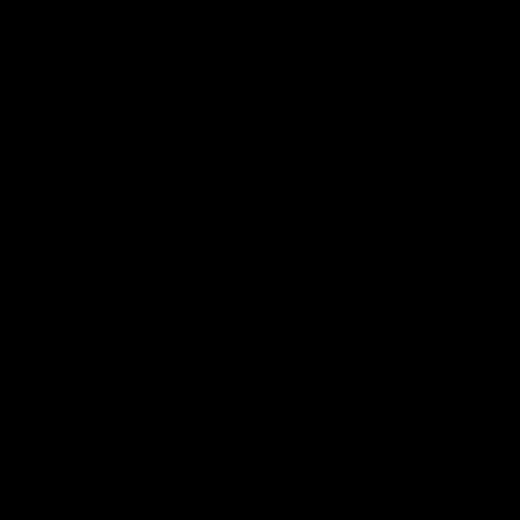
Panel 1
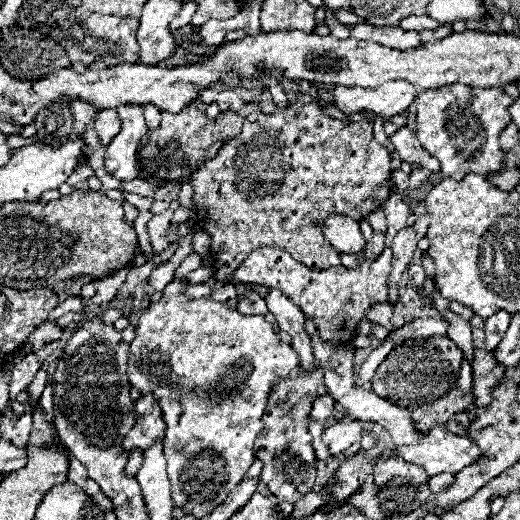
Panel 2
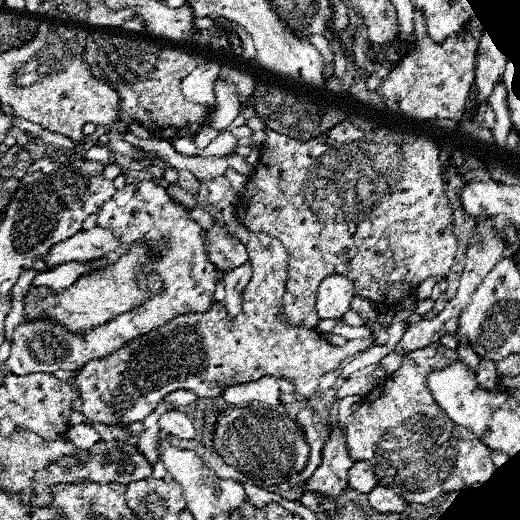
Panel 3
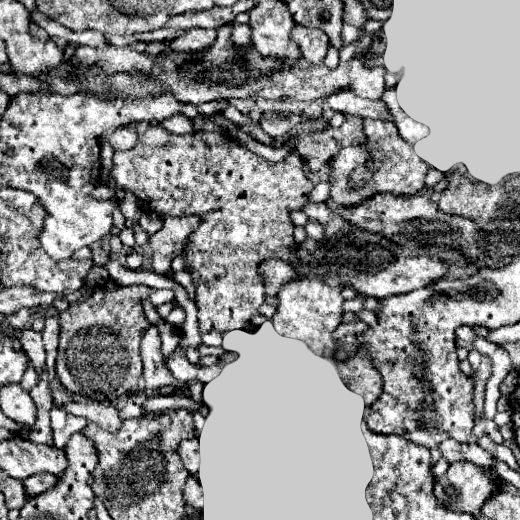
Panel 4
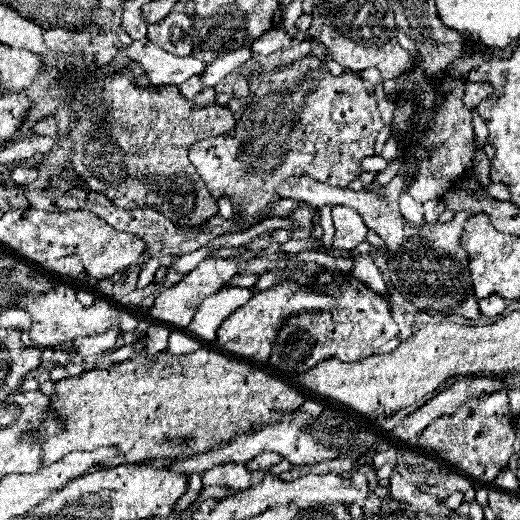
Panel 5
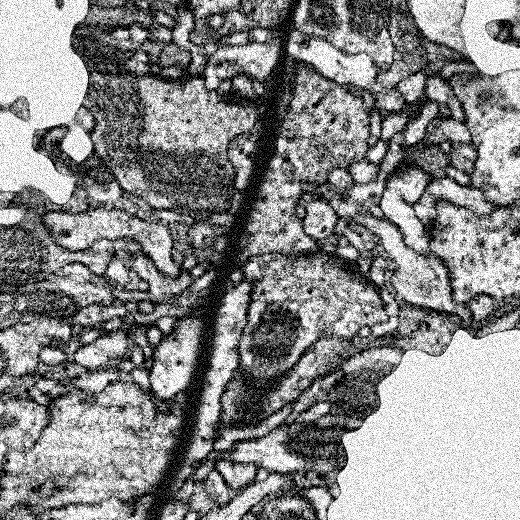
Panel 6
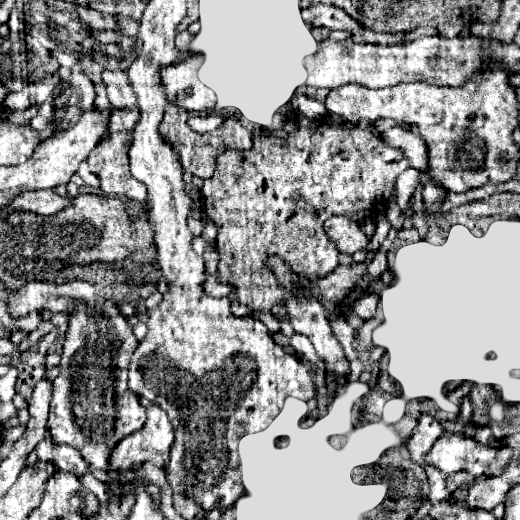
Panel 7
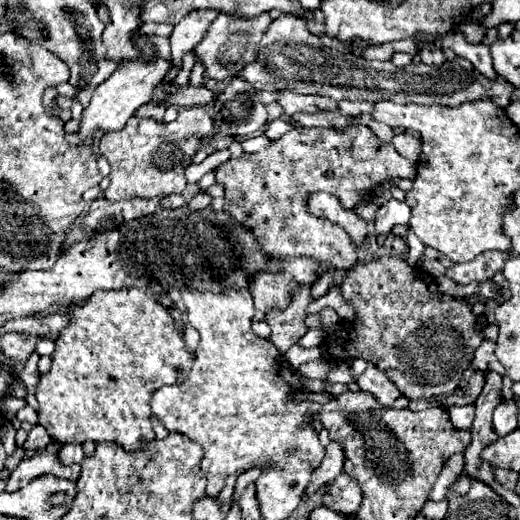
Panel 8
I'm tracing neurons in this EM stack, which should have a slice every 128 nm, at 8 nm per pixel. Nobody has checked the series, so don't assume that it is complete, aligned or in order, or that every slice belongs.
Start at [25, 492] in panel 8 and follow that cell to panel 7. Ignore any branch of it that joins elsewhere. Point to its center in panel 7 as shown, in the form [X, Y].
[66, 498]

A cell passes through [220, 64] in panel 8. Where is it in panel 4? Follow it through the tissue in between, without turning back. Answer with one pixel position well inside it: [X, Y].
[271, 24]

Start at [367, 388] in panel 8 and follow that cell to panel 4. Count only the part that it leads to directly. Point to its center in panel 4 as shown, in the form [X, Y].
[155, 376]

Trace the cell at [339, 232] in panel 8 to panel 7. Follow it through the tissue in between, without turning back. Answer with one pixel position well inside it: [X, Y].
[270, 200]

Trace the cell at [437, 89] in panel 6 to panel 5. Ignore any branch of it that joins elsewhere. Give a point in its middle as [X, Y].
[475, 93]

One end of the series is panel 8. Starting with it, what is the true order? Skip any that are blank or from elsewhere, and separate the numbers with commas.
8, 4, 7, 2, 3, 6, 5

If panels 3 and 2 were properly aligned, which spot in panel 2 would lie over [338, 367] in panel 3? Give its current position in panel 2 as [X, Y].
[397, 270]

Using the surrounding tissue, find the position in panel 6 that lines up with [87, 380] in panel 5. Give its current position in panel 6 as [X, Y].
[100, 395]

